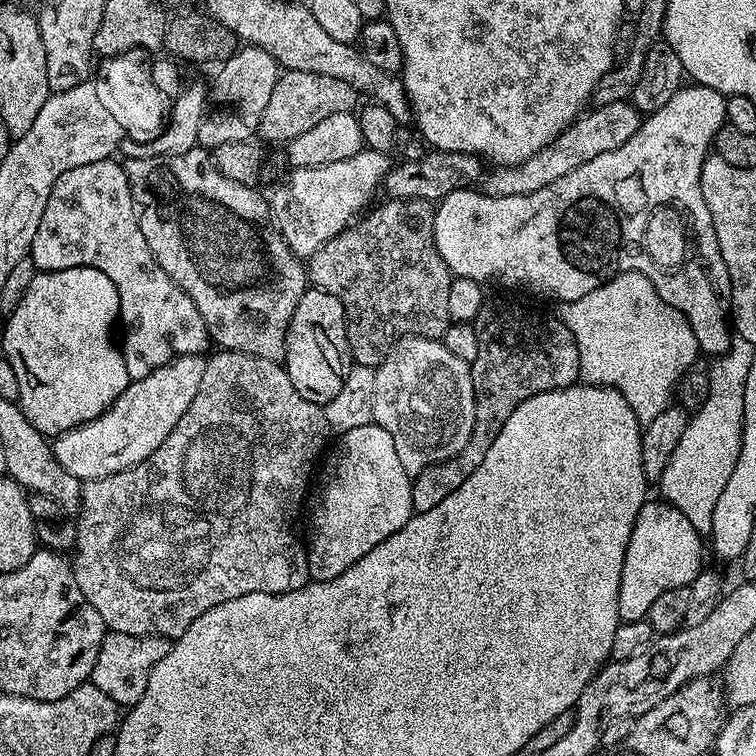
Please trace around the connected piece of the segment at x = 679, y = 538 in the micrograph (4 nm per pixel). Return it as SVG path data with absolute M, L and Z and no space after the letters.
M645 501L627 543L618 592L618 612L622 622L645 619L660 594L670 589L689 587L704 566L701 533L672 504L657 501Z

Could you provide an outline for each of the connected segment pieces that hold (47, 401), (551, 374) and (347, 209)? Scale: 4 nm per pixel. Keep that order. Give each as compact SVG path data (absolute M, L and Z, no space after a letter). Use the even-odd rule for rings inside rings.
M67 268L57 272L37 271L34 282L30 282L26 294L22 294L22 302L18 302L18 306L13 312L7 313L5 320L8 321L4 324L4 352L2 352L3 359L8 360L10 366L14 366L14 374L18 378L18 394L20 395L18 403L22 414L26 414L26 418L30 418L30 426L34 426L34 430L38 430L42 435L49 438L61 436L62 433L68 432L71 428L88 424L94 418L101 416L128 389L130 381L124 361L124 353L117 345L116 348L112 345L112 323L114 325L117 323L119 315L118 290L114 290L114 282L110 282L110 278L106 278L106 274L102 274L102 270Z
M488 312L475 321L478 334L478 358L470 362L472 369L472 385L476 399L476 417L474 430L470 434L470 442L458 450L454 458L446 462L438 462L426 470L422 470L412 481L412 511L425 512L438 506L446 494L454 494L470 474L482 462L486 450L494 442L498 430L514 414L514 410L526 398L534 394L542 394L550 390L568 388L580 380L580 363L578 362L578 346L574 334L570 334L563 319L536 320L528 324L528 320L520 312Z
M361 150L358 154L342 158L338 162L326 162L313 168L292 168L289 176L273 190L272 196L270 192L270 215L280 237L288 244L288 249L295 256L307 258L315 254L327 240L349 227L350 222L355 221L373 203L372 195L375 194L376 188L378 192L384 179L388 177L388 159L389 153Z

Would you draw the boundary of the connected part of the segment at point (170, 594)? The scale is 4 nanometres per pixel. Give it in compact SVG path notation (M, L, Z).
M214 352L206 359L206 371L202 373L202 382L198 385L198 394L194 394L194 402L190 402L186 414L178 418L178 426L166 434L166 442L162 442L154 454L150 454L141 464L118 474L83 481L78 501L80 517L74 520L76 544L70 563L78 590L82 590L82 594L86 594L86 602L90 602L90 606L102 614L102 622L108 632L175 638L188 629L194 618L206 614L206 610L222 602L230 602L230 598L242 598L242 594L255 592L289 592L309 583L308 549L301 533L300 536L296 533L296 519L299 516L301 519L300 503L304 500L304 491L307 488L309 491L314 469L330 444L330 429L324 408L314 402L306 402L306 398L294 390L294 382L290 382L283 363L245 352Z

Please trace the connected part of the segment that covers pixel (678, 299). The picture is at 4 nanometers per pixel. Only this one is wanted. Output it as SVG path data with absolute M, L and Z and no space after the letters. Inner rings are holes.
M695 82L681 86L658 110L647 113L640 121L640 128L618 150L606 150L606 154L598 154L598 158L590 158L590 162L582 162L578 170L570 170L570 174L562 174L558 182L550 182L550 186L542 186L542 190L534 190L534 194L525 196L485 196L483 191L469 186L459 188L443 196L434 208L434 242L438 254L446 262L448 271L453 277L465 276L471 280L487 282L497 280L500 284L509 284L512 288L525 288L528 292L537 292L548 300L567 302L577 300L594 290L598 290L607 280L619 272L637 272L646 278L658 290L658 298L674 310L678 310L690 322L690 330L694 330L694 338L698 338L701 353L708 358L715 358L731 346L734 339L733 329L730 327L730 313L732 311L732 287L730 274L726 270L726 262L722 262L722 250L718 250L718 234L714 234L714 218L710 218L710 209L702 198L702 166L704 159L714 148L714 141L718 130L726 123L726 97L724 93L707 88Z

